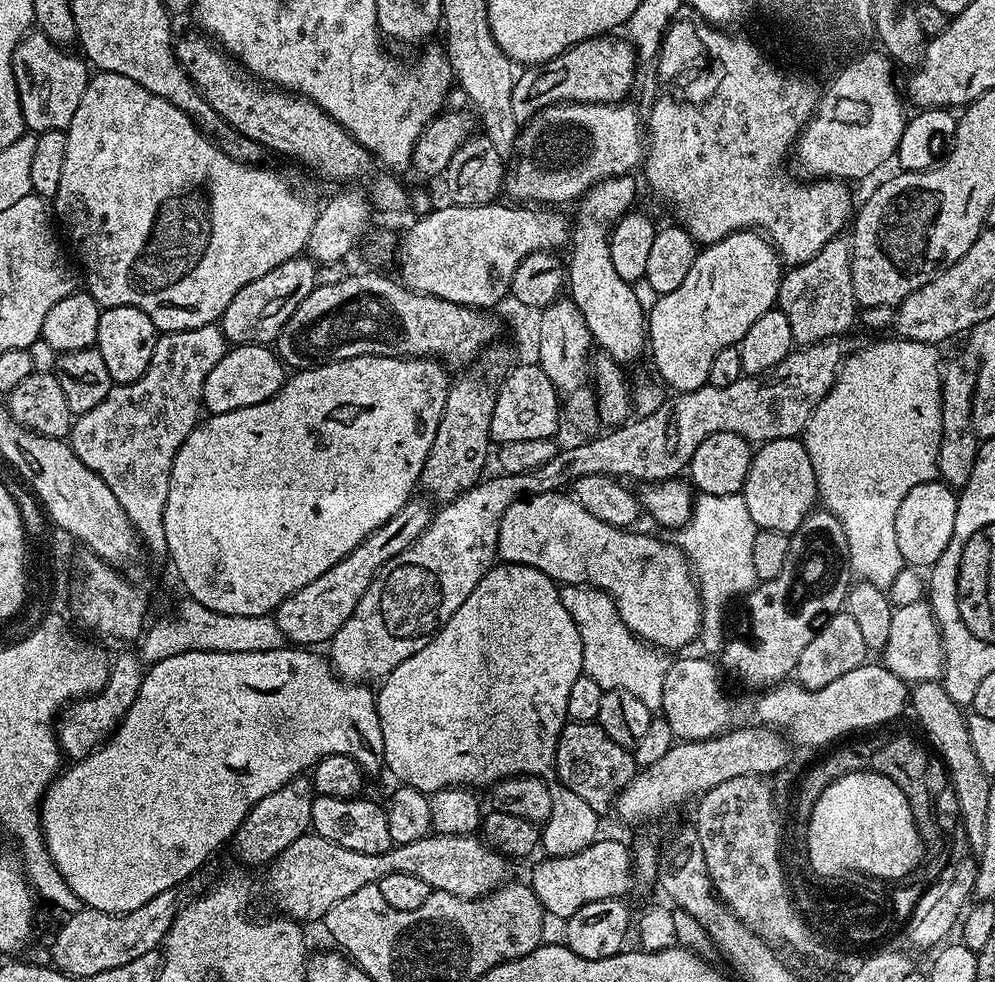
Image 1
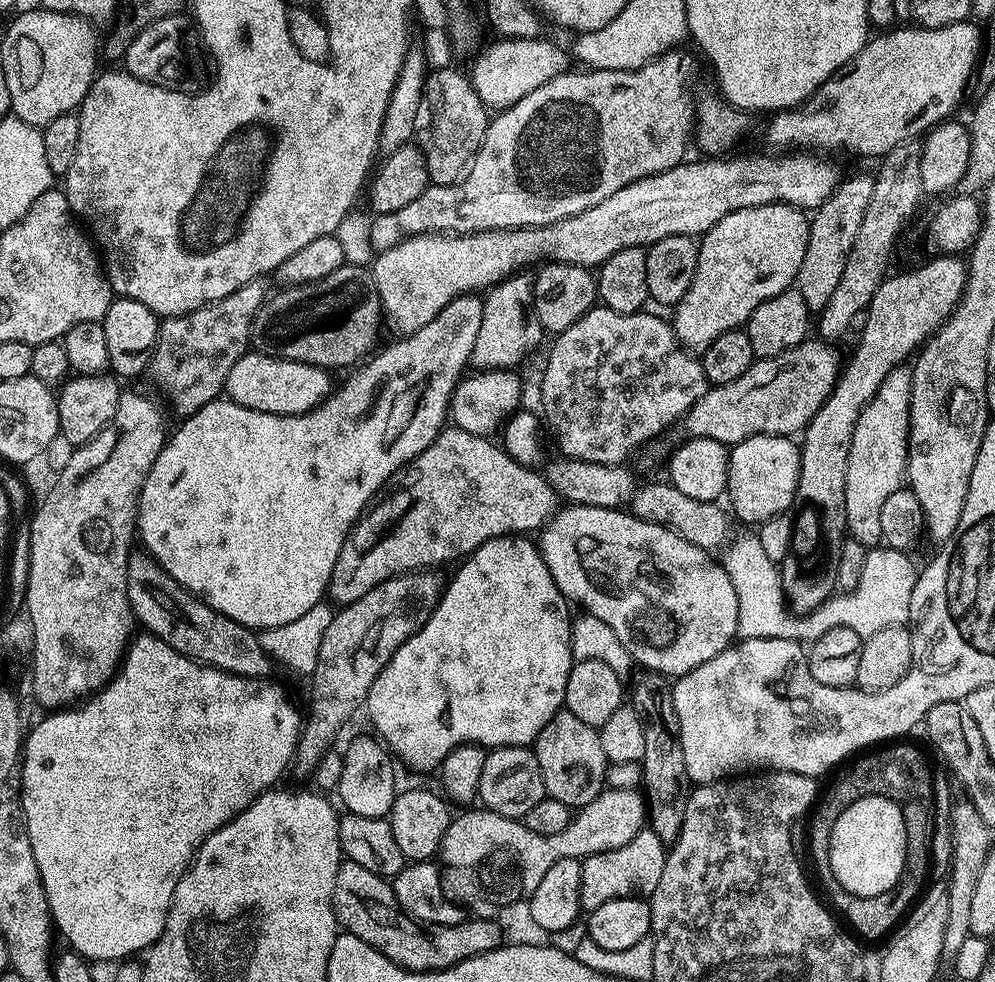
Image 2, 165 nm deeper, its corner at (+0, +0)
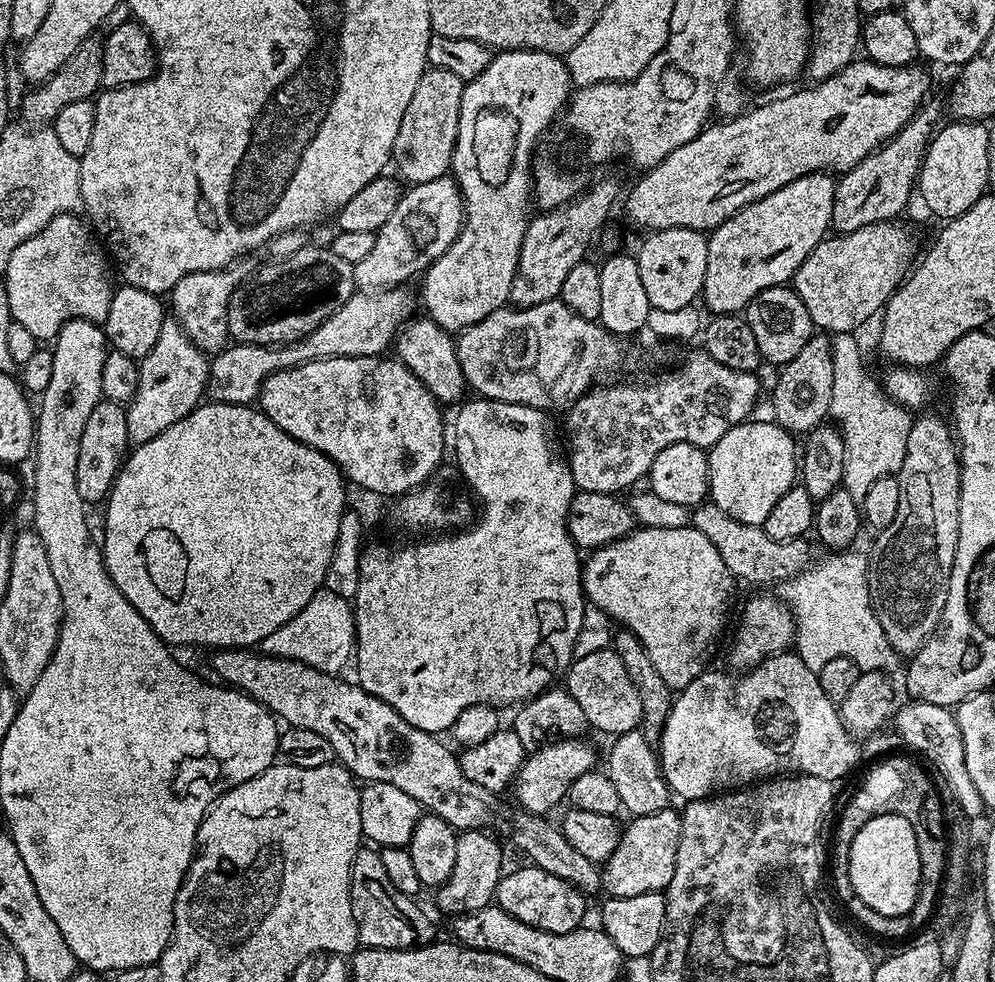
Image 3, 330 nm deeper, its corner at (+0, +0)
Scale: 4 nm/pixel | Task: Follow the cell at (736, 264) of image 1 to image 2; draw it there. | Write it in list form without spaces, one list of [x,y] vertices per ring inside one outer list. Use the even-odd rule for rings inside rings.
[[[767,204],[734,210],[705,232],[698,244],[698,262],[690,290],[686,290],[679,304],[675,305],[670,321],[676,329],[677,340],[689,350],[703,350],[718,338],[718,334],[747,325],[750,314],[758,310],[766,298],[774,298],[774,294],[782,294],[782,290],[793,287],[802,258],[806,258],[809,223],[809,213],[803,208],[795,208],[792,204]]]

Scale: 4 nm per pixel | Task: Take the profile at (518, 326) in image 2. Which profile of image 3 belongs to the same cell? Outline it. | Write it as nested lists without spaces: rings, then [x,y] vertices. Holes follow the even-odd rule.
[[[600,180],[588,185],[575,201],[560,208],[541,211],[533,215],[522,238],[522,250],[518,254],[518,270],[510,286],[509,301],[517,308],[529,308],[538,302],[550,302],[559,297],[562,282],[574,266],[585,263],[592,239],[605,227],[604,219],[616,204],[620,184],[616,180]]]

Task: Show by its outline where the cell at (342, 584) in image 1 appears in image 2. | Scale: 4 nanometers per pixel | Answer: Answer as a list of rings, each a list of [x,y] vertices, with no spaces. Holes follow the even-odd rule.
[[[455,426],[445,427],[434,438],[434,442],[430,442],[430,446],[426,446],[426,450],[422,450],[422,454],[415,456],[409,464],[403,464],[402,467],[388,479],[387,484],[376,493],[370,507],[365,511],[364,515],[356,521],[355,526],[350,529],[347,538],[344,539],[344,545],[338,554],[338,562],[334,562],[334,574],[328,583],[327,595],[330,597],[333,605],[343,606],[345,604],[358,602],[358,598],[362,598],[362,594],[370,594],[370,590],[374,590],[374,586],[378,586],[382,582],[386,582],[395,576],[400,576],[403,572],[432,570],[437,567],[435,564],[444,564],[447,560],[454,559],[455,556],[467,558],[472,555],[472,552],[478,546],[482,546],[488,540],[493,540],[499,536],[539,533],[540,529],[552,519],[554,513],[557,511],[558,497],[555,490],[548,485],[547,479],[545,479],[541,473],[539,476],[536,470],[533,470],[527,465],[519,464],[516,460],[508,456],[507,452],[504,451],[499,443],[491,444],[492,442],[493,441],[487,436],[466,434],[466,430]]]

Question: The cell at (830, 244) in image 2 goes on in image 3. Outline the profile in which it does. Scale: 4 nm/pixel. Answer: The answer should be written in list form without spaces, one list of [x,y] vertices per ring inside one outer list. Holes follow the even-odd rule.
[[[931,102],[925,103],[910,118],[910,122],[902,126],[898,135],[887,140],[881,148],[875,148],[869,156],[862,158],[862,162],[858,162],[858,166],[836,180],[831,227],[837,233],[853,232],[867,224],[896,220],[899,217],[898,214],[907,206],[908,199],[914,196],[920,161],[924,159],[930,137],[941,123],[940,112],[942,116],[941,105],[939,108]]]

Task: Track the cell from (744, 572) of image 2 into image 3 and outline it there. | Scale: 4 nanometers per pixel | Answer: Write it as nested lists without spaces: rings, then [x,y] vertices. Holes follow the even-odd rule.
[[[844,550],[832,554],[821,564],[813,563],[797,576],[783,581],[778,588],[780,599],[792,611],[796,622],[794,651],[817,674],[830,658],[843,656],[855,662],[861,672],[883,670],[892,674],[902,664],[872,609],[868,593],[868,556],[856,551]]]

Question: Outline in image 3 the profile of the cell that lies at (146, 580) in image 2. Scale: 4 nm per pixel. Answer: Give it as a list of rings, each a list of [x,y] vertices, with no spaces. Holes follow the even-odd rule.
[[[247,648],[216,650],[211,653],[211,656],[212,668],[216,671],[215,679],[217,681],[252,696],[285,725],[302,730],[314,730],[314,734],[322,734],[322,738],[326,738],[326,742],[330,742],[333,757],[343,764],[356,777],[357,781],[377,780],[386,782],[390,786],[398,786],[398,790],[410,794],[410,798],[414,798],[414,802],[418,802],[425,813],[442,818],[451,828],[495,830],[501,837],[509,836],[513,846],[518,851],[525,852],[535,867],[562,878],[563,881],[574,885],[585,894],[591,894],[596,890],[598,892],[601,889],[601,869],[597,863],[585,858],[568,843],[555,823],[550,824],[547,821],[548,818],[539,813],[527,812],[524,808],[513,806],[511,803],[509,803],[510,805],[503,804],[497,793],[486,790],[486,786],[478,786],[478,782],[470,782],[470,778],[466,778],[466,774],[462,774],[459,755],[455,751],[452,753],[440,741],[443,739],[439,735],[426,730],[418,730],[418,726],[410,726],[410,722],[406,722],[406,718],[402,718],[402,714],[398,714],[398,710],[394,710],[394,706],[386,706],[386,702],[382,702],[382,698],[374,698],[374,694],[362,690],[359,684],[355,682],[347,684],[346,681],[340,680],[344,678],[331,672],[319,672],[302,662],[283,660],[277,656],[266,656],[259,651]]]

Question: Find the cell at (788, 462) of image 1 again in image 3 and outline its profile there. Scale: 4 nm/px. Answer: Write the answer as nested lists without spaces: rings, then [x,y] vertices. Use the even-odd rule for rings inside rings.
[[[767,419],[735,424],[708,453],[708,495],[730,518],[763,526],[766,514],[798,480],[798,444],[793,433]]]

